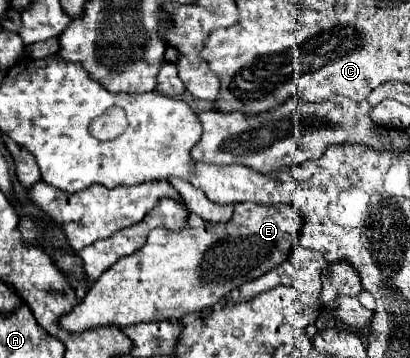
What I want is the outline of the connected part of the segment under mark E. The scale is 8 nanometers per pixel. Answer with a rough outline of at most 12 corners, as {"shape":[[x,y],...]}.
{"shape":[[295,207],[157,227],[65,313],[125,329],[209,311],[283,265]]}

